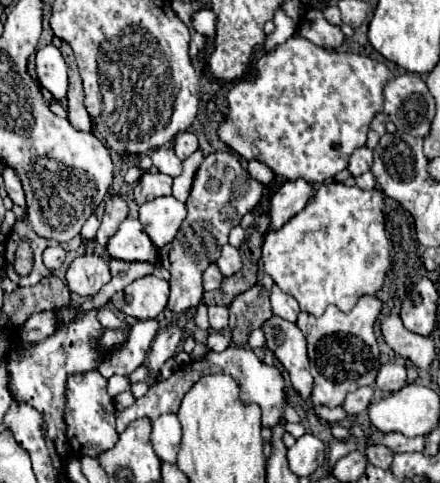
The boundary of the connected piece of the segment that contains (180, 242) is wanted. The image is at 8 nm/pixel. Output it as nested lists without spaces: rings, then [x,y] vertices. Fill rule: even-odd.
[[[211,153],[203,159],[199,171],[195,173],[193,189],[187,199],[187,219],[183,221],[179,235],[169,245],[159,251],[161,265],[169,271],[169,309],[175,313],[183,313],[191,307],[197,307],[203,299],[201,275],[203,271],[215,263],[221,255],[221,247],[227,243],[229,231],[241,223],[241,217],[249,213],[261,199],[263,185],[255,181],[247,169],[241,167],[239,159],[233,153]]]

